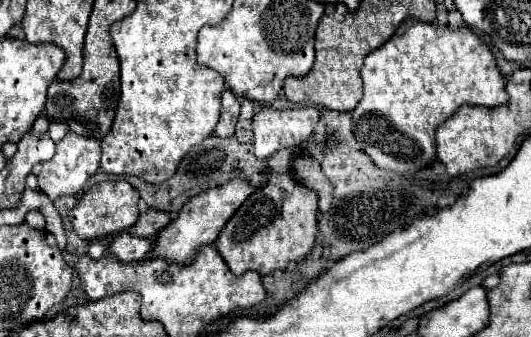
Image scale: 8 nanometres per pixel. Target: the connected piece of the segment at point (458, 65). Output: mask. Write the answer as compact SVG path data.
M408 18L402 22L402 34L394 34L384 46L366 56L360 76L364 80L364 96L352 110L354 136L362 140L364 152L374 160L376 166L400 174L422 170L434 160L434 132L462 104L494 108L510 100L504 90L504 76L496 66L496 58L468 26L452 30L448 26L426 24Z

